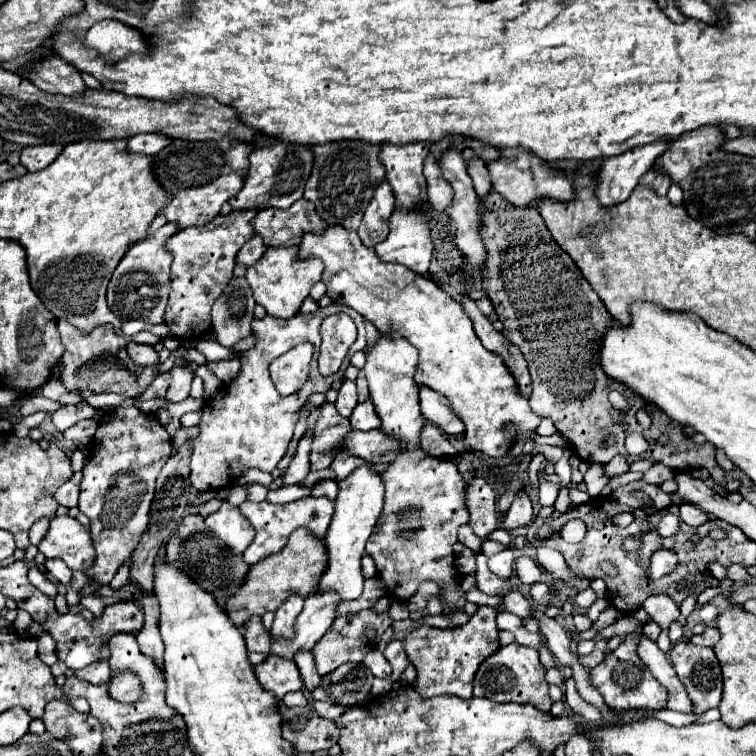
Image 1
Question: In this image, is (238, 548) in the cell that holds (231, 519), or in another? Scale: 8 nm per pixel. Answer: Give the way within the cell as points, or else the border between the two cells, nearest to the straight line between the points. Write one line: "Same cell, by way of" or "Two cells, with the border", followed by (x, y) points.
Same cell, by way of (235, 534)

